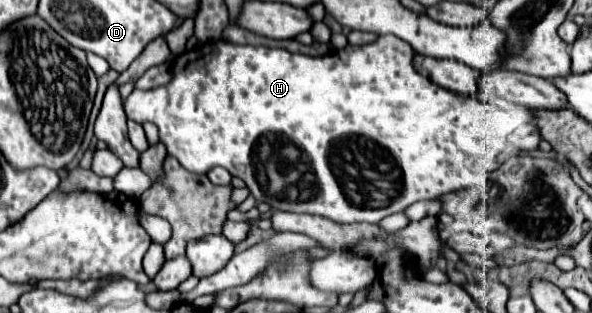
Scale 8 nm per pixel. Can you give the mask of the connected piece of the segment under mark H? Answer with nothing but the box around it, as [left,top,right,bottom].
[125,35,511,223]

